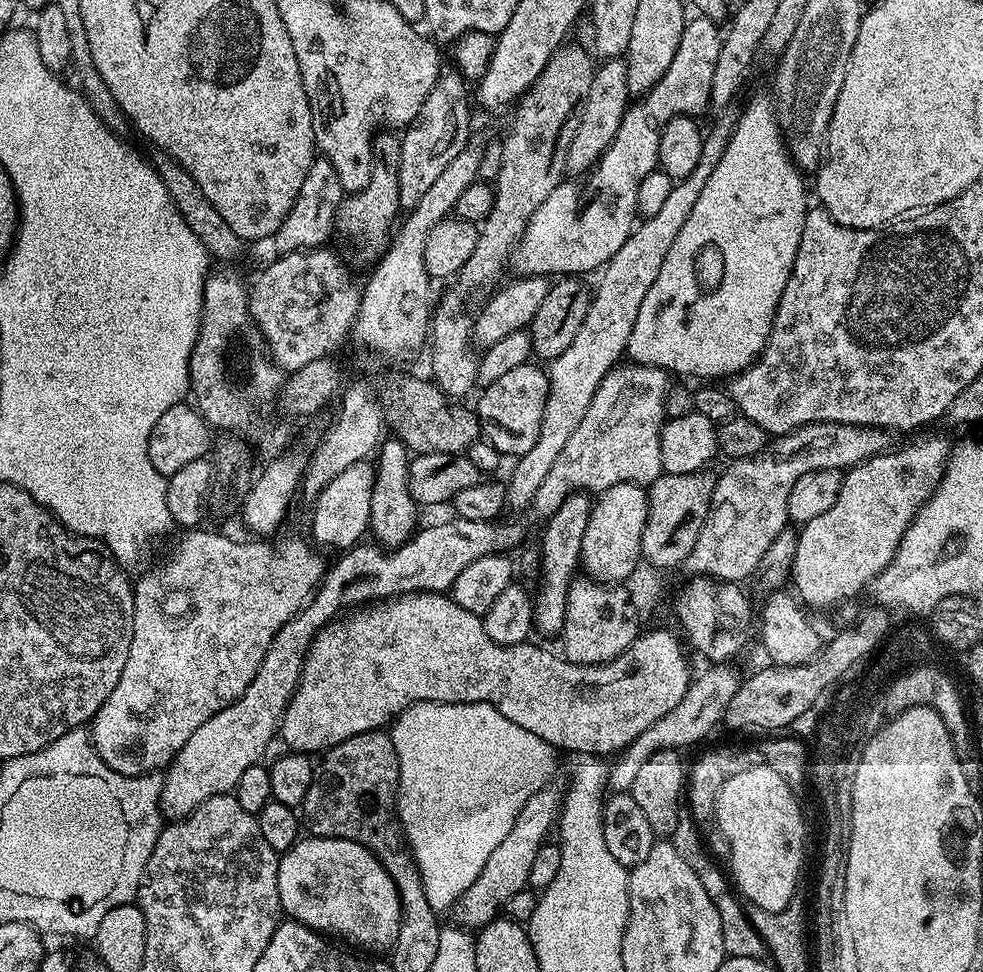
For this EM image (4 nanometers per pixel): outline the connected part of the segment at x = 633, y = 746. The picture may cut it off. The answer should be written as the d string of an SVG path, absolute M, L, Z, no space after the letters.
M728 662L708 666L708 669L697 680L695 677L689 683L682 702L670 714L666 714L658 722L654 722L654 726L642 730L642 734L638 734L638 738L634 738L634 742L625 746L623 752L615 757L616 765L607 773L608 788L613 793L628 792L634 778L638 778L638 769L645 762L650 762L650 758L654 758L654 754L658 754L663 748L685 750L684 748L706 739L711 734L712 727L716 723L718 725L721 723L724 711L730 706L730 698L734 698L734 694L740 688L741 673L736 673L731 667L733 665Z

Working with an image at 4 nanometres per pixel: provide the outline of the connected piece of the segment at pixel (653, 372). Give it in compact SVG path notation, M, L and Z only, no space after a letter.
M624 362L610 369L606 378L602 378L590 402L590 410L586 410L586 418L578 422L578 430L574 430L574 435L571 436L570 442L566 442L562 454L558 454L558 462L550 466L550 474L546 474L546 482L538 486L538 492L532 499L531 511L537 512L541 518L550 517L562 506L564 499L577 490L583 490L588 494L599 494L610 486L618 486L618 482L645 486L653 484L664 472L660 432L664 428L666 419L665 406L669 387L669 373L663 368L654 367L653 364Z

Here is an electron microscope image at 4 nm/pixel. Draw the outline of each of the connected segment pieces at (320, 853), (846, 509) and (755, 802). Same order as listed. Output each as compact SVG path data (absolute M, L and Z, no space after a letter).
M308 836L296 841L290 851L280 856L278 866L278 898L285 917L305 924L315 932L328 938L341 936L368 954L387 953L398 938L400 925L400 891L394 886L390 874L358 842L350 842L342 838L322 838L321 836Z
M928 436L905 448L895 448L881 452L878 456L871 456L856 467L847 469L844 472L842 490L838 490L838 502L834 502L834 506L830 506L826 514L814 518L814 522L799 529L790 584L791 587L796 587L795 595L809 609L832 608L835 604L858 595L863 588L865 591L894 558L916 511L936 493L936 488L944 477L944 467L948 465L950 443L948 444L947 438Z
M756 766L736 774L718 794L714 824L730 846L731 879L739 895L761 912L780 912L798 896L796 883L800 880L800 867L804 864L804 816L800 813L796 796L794 789L786 786L786 778L770 770L770 766Z

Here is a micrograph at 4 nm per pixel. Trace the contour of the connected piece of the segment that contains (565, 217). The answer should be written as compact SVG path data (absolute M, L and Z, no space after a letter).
M697 15L696 20L689 19L682 30L682 42L678 42L678 54L674 54L674 62L666 69L666 74L658 78L658 82L644 96L629 103L626 114L622 118L622 126L618 126L618 134L614 134L614 142L600 156L600 162L587 173L584 189L576 193L576 188L569 182L562 182L554 190L550 190L550 198L538 206L534 212L520 245L514 249L510 260L521 277L543 276L552 278L557 274L584 274L603 269L608 261L622 248L634 228L638 224L636 203L638 188L642 180L651 172L657 171L656 141L658 129L666 122L679 116L699 117L699 112L709 111L711 102L711 83L714 66L718 63L718 54L722 43L722 32L718 30L717 21L708 20Z

